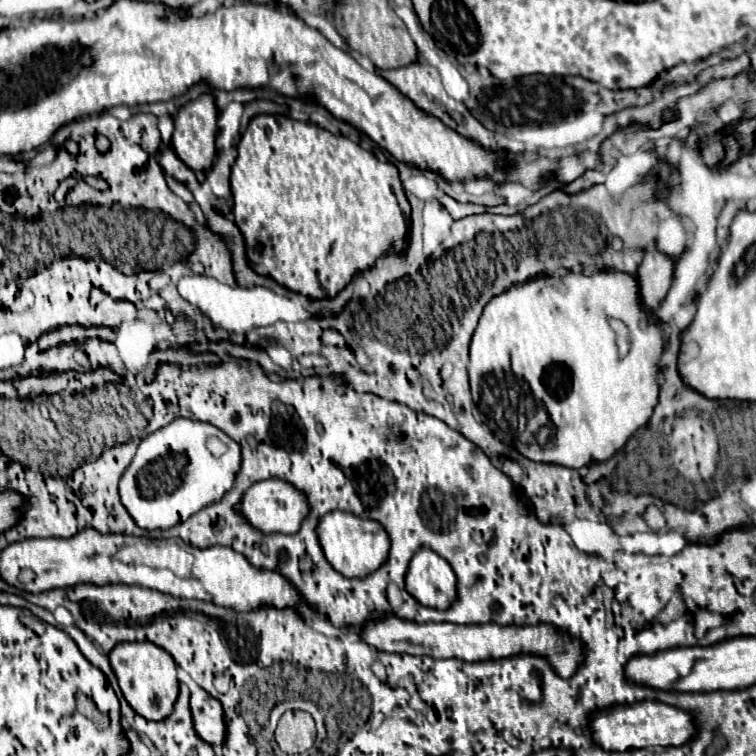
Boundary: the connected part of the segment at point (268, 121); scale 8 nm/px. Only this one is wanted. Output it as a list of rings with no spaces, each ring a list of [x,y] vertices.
[[[260,114],[256,118],[250,120],[240,144],[238,144],[238,158],[232,166],[232,178],[230,178],[230,186],[232,186],[232,212],[234,212],[234,222],[240,228],[242,236],[244,236],[244,244],[246,244],[246,260],[250,264],[250,268],[260,274],[260,276],[270,276],[274,278],[280,286],[296,292],[296,294],[304,294],[310,300],[322,300],[322,298],[336,298],[336,294],[340,290],[346,288],[346,284],[352,280],[354,274],[364,272],[368,268],[374,266],[374,262],[382,256],[382,254],[390,254],[390,252],[404,252],[408,248],[408,240],[410,240],[410,204],[404,196],[400,178],[398,178],[398,170],[394,166],[382,164],[374,154],[366,152],[360,144],[350,142],[344,136],[334,136],[314,124],[306,124],[300,120],[292,120],[292,118],[284,118],[284,116],[270,116],[270,114]]]

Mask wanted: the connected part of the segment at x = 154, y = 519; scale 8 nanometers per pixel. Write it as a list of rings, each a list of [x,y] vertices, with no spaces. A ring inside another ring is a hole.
[[[176,418],[168,426],[148,434],[138,444],[130,466],[120,478],[118,494],[122,506],[140,528],[166,530],[178,524],[178,520],[186,520],[200,508],[220,500],[232,488],[238,470],[240,446],[234,440],[228,440],[228,436],[220,432],[220,428],[208,422]],[[210,434],[226,442],[228,450],[224,456],[216,458],[208,452],[206,436]]]

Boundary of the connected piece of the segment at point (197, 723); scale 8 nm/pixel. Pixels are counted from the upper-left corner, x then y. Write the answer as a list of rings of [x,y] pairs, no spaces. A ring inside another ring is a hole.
[[[198,688],[198,692],[192,694],[190,700],[192,716],[194,716],[194,728],[198,736],[212,746],[222,746],[226,740],[226,718],[220,700]]]

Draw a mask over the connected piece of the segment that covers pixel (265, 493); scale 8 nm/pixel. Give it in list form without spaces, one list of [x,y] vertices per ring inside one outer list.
[[[262,480],[254,482],[242,496],[242,500],[234,506],[234,510],[244,516],[244,520],[260,530],[262,534],[272,534],[272,532],[282,532],[282,534],[292,534],[296,528],[300,528],[300,522],[308,516],[308,502],[292,484],[284,484],[284,480]]]

